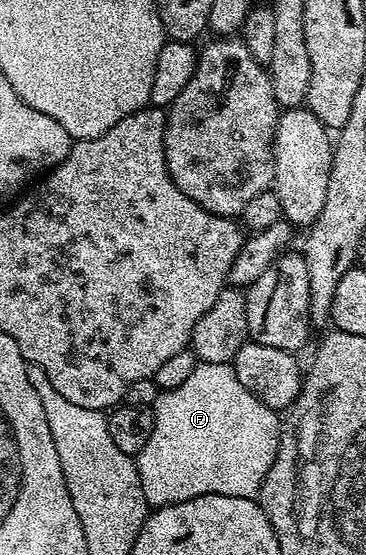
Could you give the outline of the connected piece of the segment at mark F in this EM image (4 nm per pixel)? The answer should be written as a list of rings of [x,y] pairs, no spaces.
[[[200,362],[186,381],[178,384],[178,388],[157,393],[154,432],[150,432],[146,448],[135,455],[144,498],[152,508],[194,500],[207,494],[255,499],[266,480],[266,472],[270,472],[270,464],[274,464],[281,429],[281,415],[242,388],[242,380],[238,380],[231,364]]]

